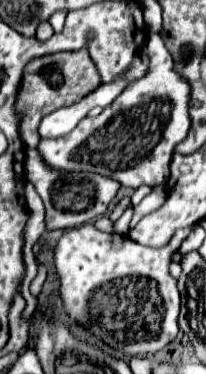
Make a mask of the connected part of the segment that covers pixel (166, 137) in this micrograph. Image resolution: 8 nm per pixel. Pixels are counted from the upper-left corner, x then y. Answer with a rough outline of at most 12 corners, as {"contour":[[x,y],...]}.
{"contour":[[157,33],[149,73],[97,117],[41,139],[43,161],[125,187],[169,181],[189,81]]}

